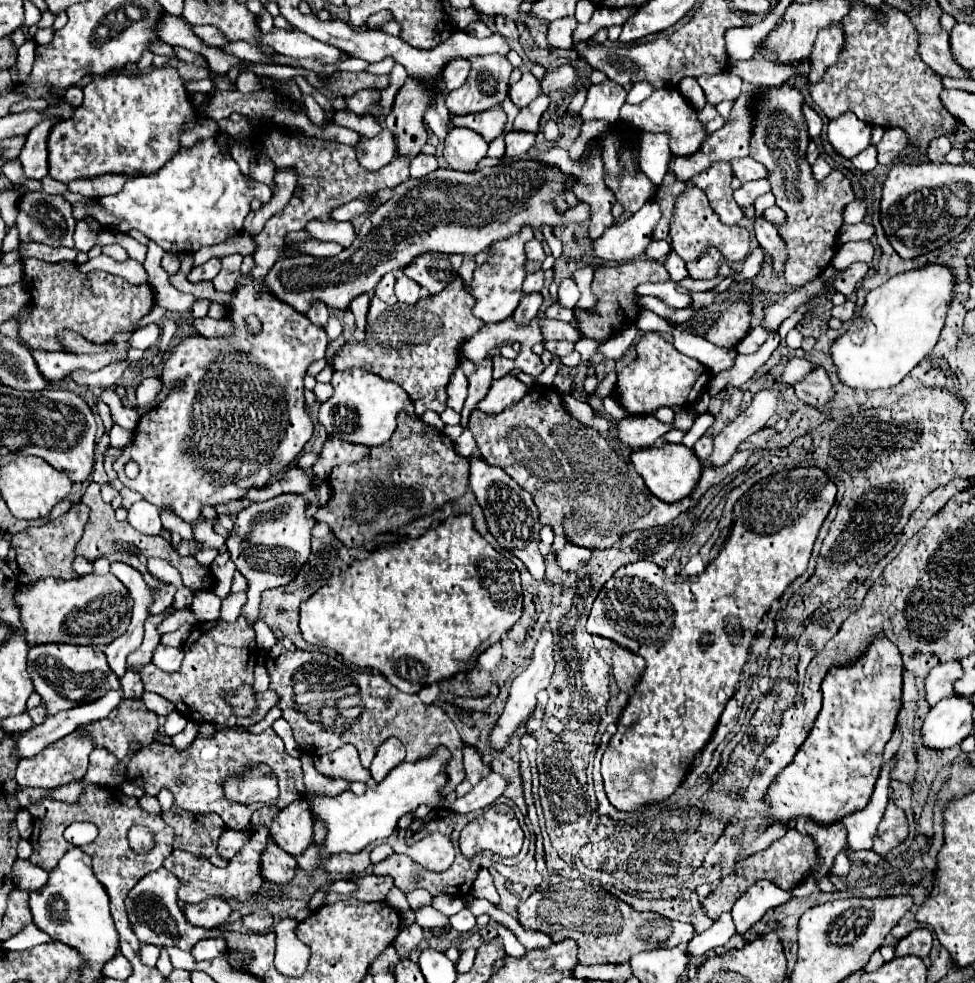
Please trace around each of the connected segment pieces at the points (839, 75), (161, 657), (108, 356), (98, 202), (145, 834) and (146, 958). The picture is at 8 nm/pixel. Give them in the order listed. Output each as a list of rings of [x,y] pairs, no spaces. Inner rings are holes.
[[[866,4],[852,6],[844,16],[844,50],[836,66],[826,70],[824,80],[810,84],[814,102],[830,120],[852,110],[866,124],[904,128],[910,144],[916,144],[920,150],[928,150],[930,140],[938,136],[948,136],[954,144],[958,120],[940,106],[940,90],[944,88],[942,76],[924,64],[920,54],[916,54],[918,34],[910,18],[888,4],[882,4],[880,10],[888,16],[886,24],[878,24],[876,18],[872,18],[874,8]]]
[[[158,646],[154,656],[152,656],[152,664],[156,664],[160,670],[164,672],[176,672],[180,670],[182,658],[180,658],[180,648],[168,648],[168,646]]]
[[[116,334],[112,338],[114,350],[104,354],[70,354],[70,352],[48,352],[48,350],[30,350],[30,354],[36,360],[36,366],[44,376],[44,380],[56,386],[64,380],[64,376],[68,376],[78,368],[100,370],[110,362],[122,360],[128,352],[128,338],[130,334]]]
[[[206,138],[198,146],[180,150],[156,174],[130,178],[122,192],[94,198],[88,204],[74,204],[74,218],[84,220],[86,216],[94,216],[104,228],[118,232],[136,228],[166,252],[196,252],[202,246],[242,234],[244,218],[254,198],[266,204],[272,192],[262,182],[254,180],[248,184],[240,166],[230,156],[220,154],[214,138]]]
[[[132,826],[128,840],[136,852],[148,852],[154,847],[152,832],[146,826]]]
[[[142,944],[142,962],[144,962],[144,964],[148,964],[148,966],[156,966],[158,956],[160,956],[160,948]]]

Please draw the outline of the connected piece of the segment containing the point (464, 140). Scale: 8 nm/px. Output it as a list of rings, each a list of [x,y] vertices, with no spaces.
[[[452,128],[448,132],[448,138],[444,140],[446,162],[450,164],[450,168],[462,170],[462,172],[472,172],[478,160],[486,156],[486,150],[488,150],[488,144],[474,130]]]

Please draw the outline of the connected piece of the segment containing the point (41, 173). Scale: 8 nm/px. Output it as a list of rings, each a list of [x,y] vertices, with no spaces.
[[[54,120],[40,122],[30,130],[26,136],[26,144],[20,152],[20,162],[24,168],[26,178],[44,178],[48,174],[48,150],[46,150],[46,138],[52,128]]]

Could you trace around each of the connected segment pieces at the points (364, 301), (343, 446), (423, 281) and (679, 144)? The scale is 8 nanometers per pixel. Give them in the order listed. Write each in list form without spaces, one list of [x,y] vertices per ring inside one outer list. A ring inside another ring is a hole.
[[[362,294],[362,296],[358,296],[356,300],[350,302],[350,310],[356,316],[356,324],[358,324],[358,330],[360,332],[366,330],[366,316],[368,316],[370,298],[372,298],[372,294]]]
[[[328,438],[322,446],[322,458],[312,466],[314,474],[320,480],[328,480],[328,472],[332,472],[338,464],[356,464],[370,454],[370,448],[364,444],[350,444],[336,438]]]
[[[422,254],[404,268],[404,274],[418,282],[428,294],[438,294],[458,278],[460,264],[460,254]]]
[[[660,88],[654,90],[654,94],[640,104],[624,104],[620,110],[620,120],[624,120],[628,126],[640,132],[670,132],[670,150],[672,154],[682,154],[682,156],[694,154],[706,136],[704,128],[696,118],[694,106],[686,102],[676,88],[672,90]]]

